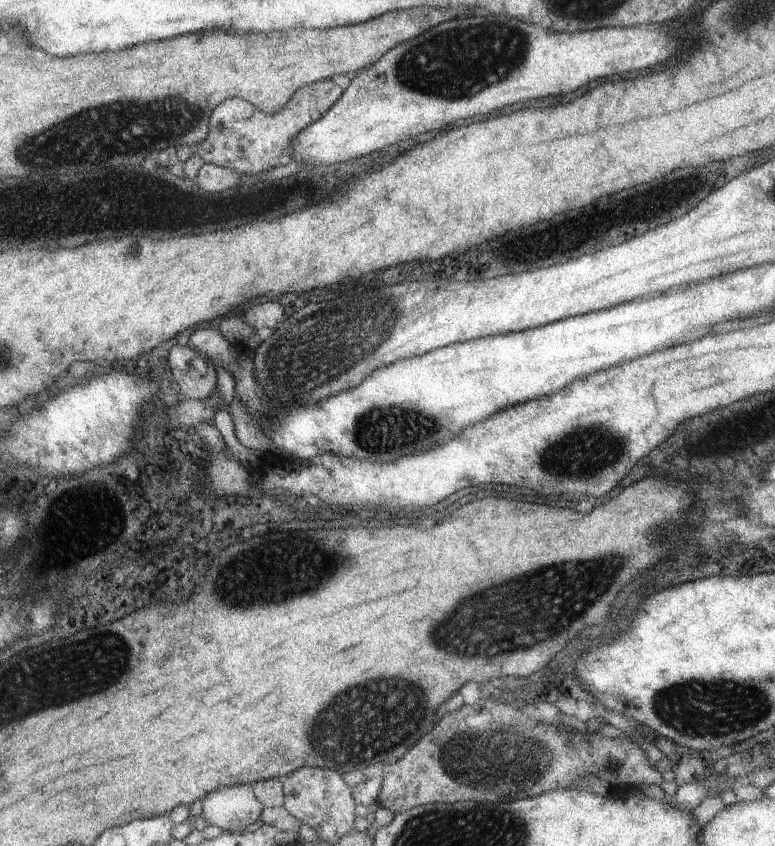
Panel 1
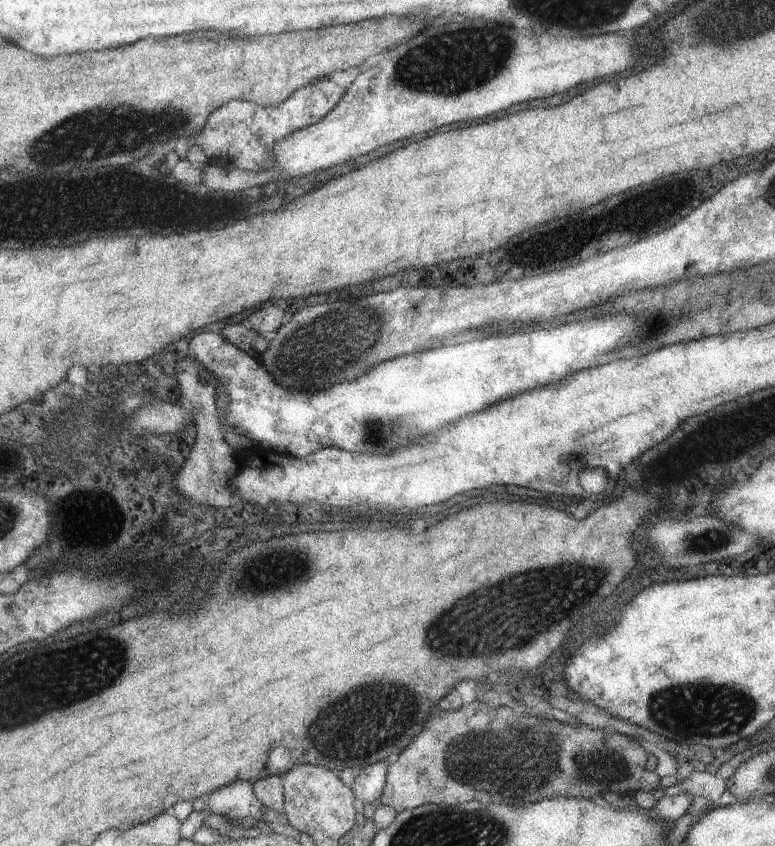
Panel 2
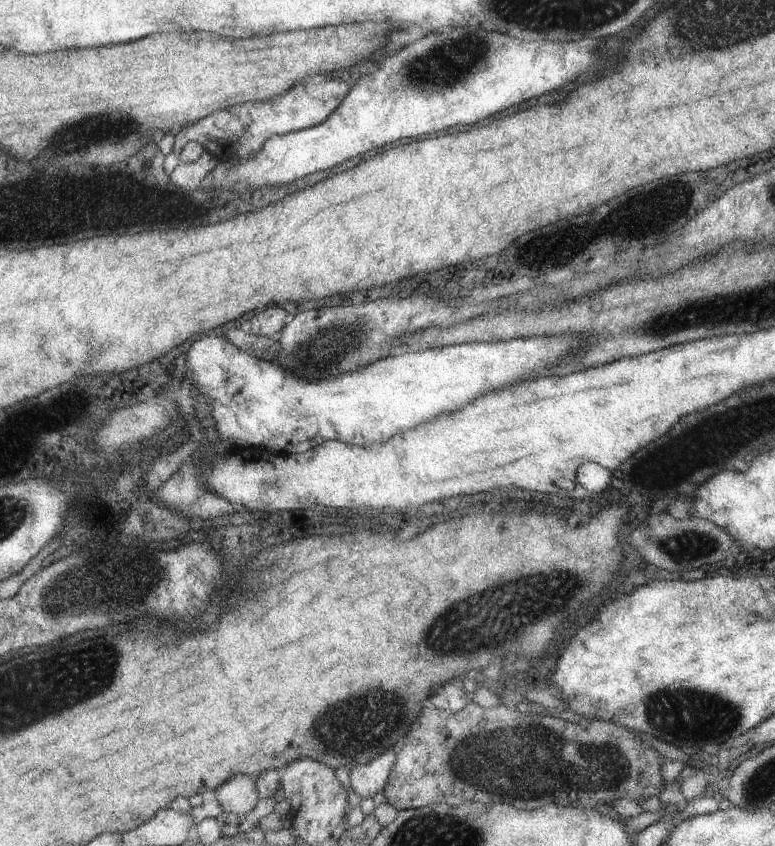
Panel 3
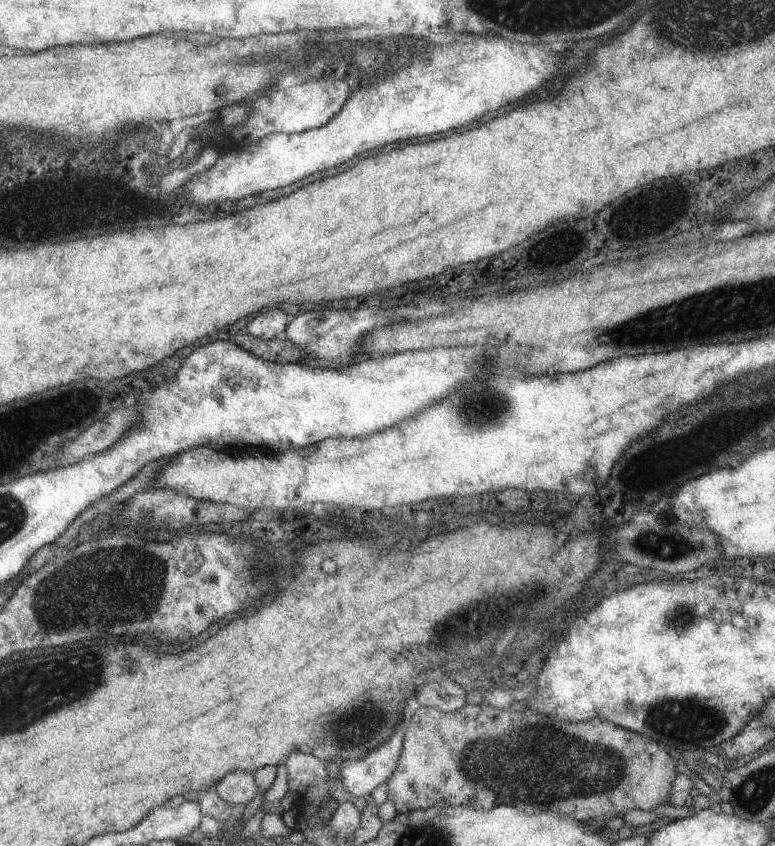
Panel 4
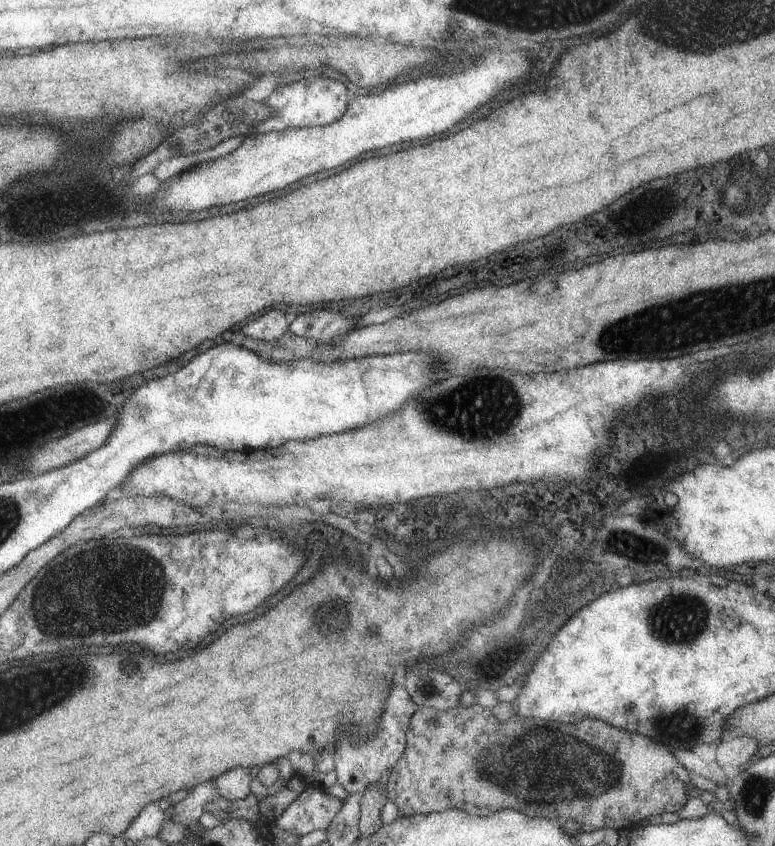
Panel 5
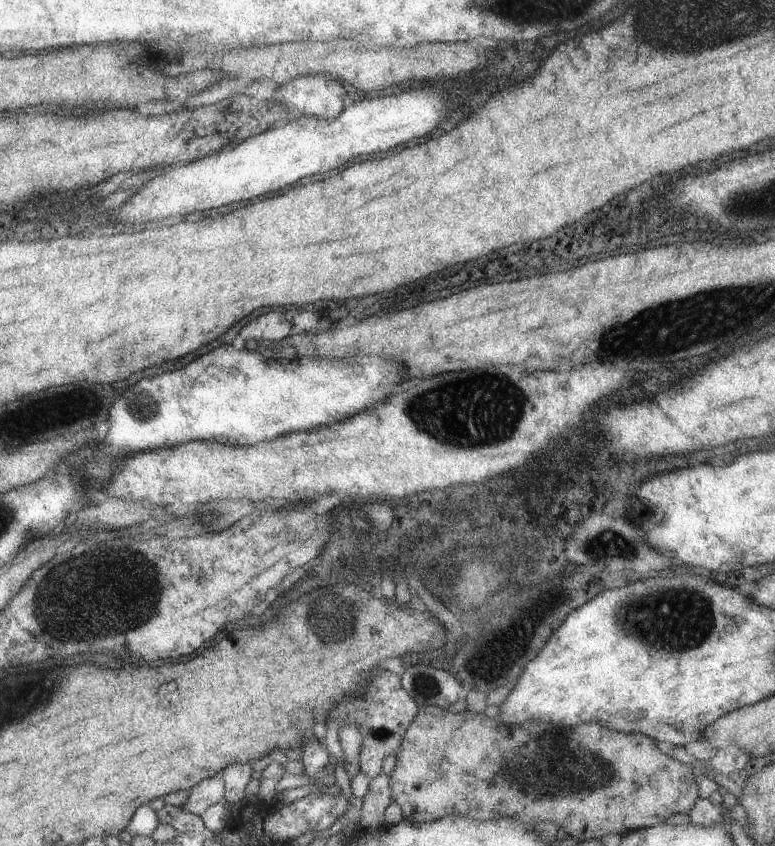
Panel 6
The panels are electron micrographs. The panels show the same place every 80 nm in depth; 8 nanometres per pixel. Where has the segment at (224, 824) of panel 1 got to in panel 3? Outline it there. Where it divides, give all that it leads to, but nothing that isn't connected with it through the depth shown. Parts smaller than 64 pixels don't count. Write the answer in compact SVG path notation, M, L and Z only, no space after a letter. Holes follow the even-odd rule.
M237 774L214 788L212 795L222 808L222 812L245 814L257 802L258 794L254 778Z

